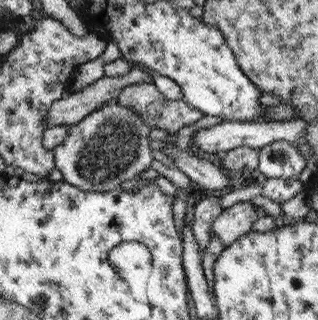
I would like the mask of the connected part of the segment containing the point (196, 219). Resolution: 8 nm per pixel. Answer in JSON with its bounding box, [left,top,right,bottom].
[192,193,224,254]

